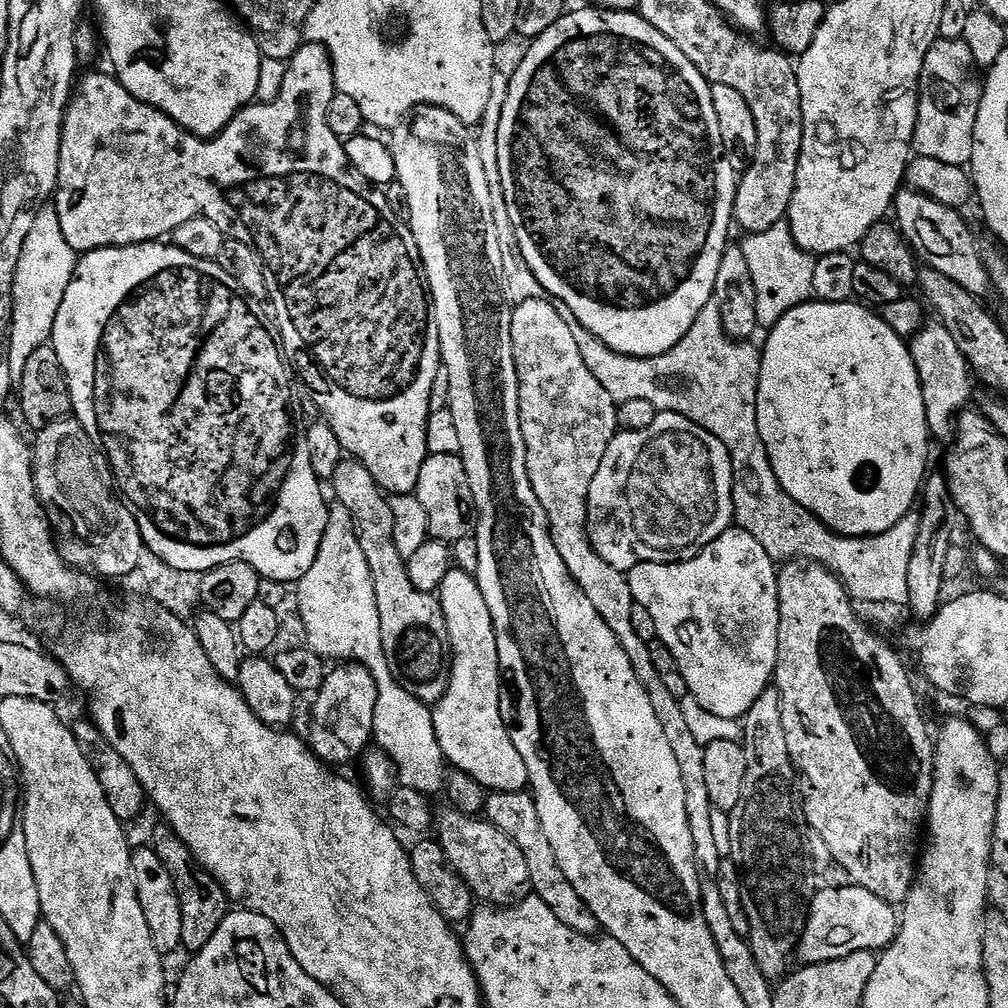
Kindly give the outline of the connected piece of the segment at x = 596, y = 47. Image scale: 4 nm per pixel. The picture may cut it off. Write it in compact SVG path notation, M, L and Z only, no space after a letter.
M584 6L577 12L568 10L558 22L551 24L542 35L535 37L529 44L532 45L529 46L528 53L521 58L516 73L511 73L508 93L506 94L506 106L502 106L502 122L498 122L498 170L502 174L502 190L506 194L506 210L510 210L510 222L514 222L514 234L524 259L525 269L530 273L530 276L532 272L533 278L549 292L545 293L557 305L570 306L574 318L578 318L578 322L582 326L586 326L586 330L590 330L590 334L594 334L594 338L602 338L602 342L606 346L610 346L610 350L614 350L623 356L637 356L638 358L650 358L651 356L666 354L674 346L678 346L678 342L682 342L682 338L686 338L690 326L694 326L698 314L702 314L702 306L706 306L706 302L710 302L715 297L718 268L722 266L723 252L730 244L728 231L734 228L738 168L724 150L722 130L718 130L718 118L714 115L712 85L698 70L698 66L694 66L694 62L690 62L690 58L686 58L686 54L682 54L682 50L678 50L678 46L674 46L674 42L670 42L670 38L666 38L666 34L654 30L654 26L650 26L650 22L642 19L639 11L636 10L613 12L591 6Z

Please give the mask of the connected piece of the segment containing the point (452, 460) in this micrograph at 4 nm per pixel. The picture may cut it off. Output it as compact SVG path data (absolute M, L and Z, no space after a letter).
M433 451L425 458L414 494L426 510L428 535L431 539L455 542L466 538L473 531L476 510L474 494L470 490L470 478L466 478L466 466L455 451Z

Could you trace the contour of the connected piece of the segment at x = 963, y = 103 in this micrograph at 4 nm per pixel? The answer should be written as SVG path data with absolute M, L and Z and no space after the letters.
M937 40L936 45L926 54L926 62L922 66L920 75L918 122L912 139L915 155L938 158L938 162L950 162L961 166L971 165L974 154L974 126L978 122L978 106L983 93L981 69L976 67L974 54L970 54L964 41Z

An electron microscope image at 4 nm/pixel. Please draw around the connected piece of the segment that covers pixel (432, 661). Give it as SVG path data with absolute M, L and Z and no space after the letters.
M344 458L331 478L330 487L336 491L335 499L338 503L346 506L346 510L350 510L354 530L358 534L360 545L366 554L366 562L370 566L374 594L378 598L378 618L382 618L382 646L390 662L390 670L411 696L418 698L423 704L435 706L448 689L448 674L452 659L450 634L446 630L446 618L442 614L440 601L433 593L418 590L414 582L410 582L406 557L398 554L398 546L394 546L392 537L394 514L390 514L389 497L384 489L378 486L378 482L374 482L374 474L370 474L370 470L366 470L366 466L359 464L357 460Z

